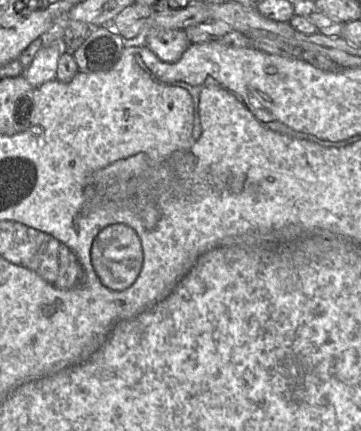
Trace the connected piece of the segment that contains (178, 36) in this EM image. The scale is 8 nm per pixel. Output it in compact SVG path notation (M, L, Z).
M184 29L152 30L147 37L135 42L144 43L160 60L166 63L179 61L191 44Z

